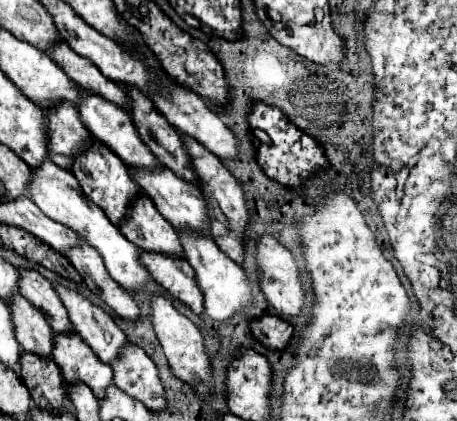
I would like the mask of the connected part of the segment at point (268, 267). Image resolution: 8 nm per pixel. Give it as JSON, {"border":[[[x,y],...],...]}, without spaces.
{"border":[[[264,234],[258,238],[258,252],[256,252],[256,268],[260,270],[258,282],[260,282],[260,290],[264,294],[264,298],[268,300],[268,304],[276,310],[278,316],[292,316],[298,314],[304,302],[304,294],[302,294],[302,286],[300,286],[300,272],[296,268],[296,260],[294,256],[272,236]]]}

